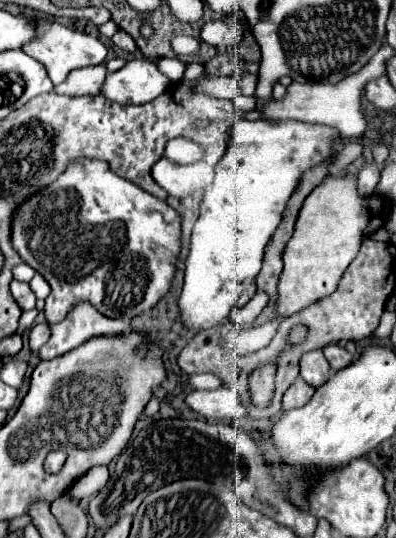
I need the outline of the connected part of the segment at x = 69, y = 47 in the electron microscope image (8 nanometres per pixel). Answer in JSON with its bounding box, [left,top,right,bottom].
[21,16,107,84]

